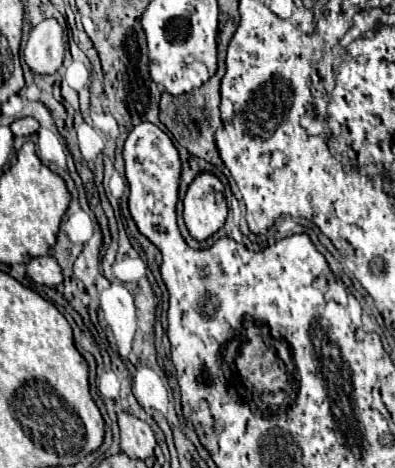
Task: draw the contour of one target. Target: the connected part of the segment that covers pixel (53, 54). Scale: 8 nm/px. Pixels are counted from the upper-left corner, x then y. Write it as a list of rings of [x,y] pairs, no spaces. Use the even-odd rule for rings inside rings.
[[[43,19],[31,29],[31,35],[25,45],[25,61],[33,73],[51,75],[63,63],[63,29],[57,19]]]

